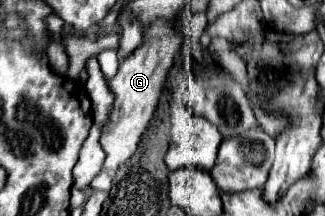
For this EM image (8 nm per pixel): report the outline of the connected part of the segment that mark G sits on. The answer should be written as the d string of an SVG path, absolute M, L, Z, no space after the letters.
M174 20L152 24L146 32L146 40L126 60L120 62L118 74L108 82L110 92L114 94L114 108L100 136L100 146L106 152L106 162L104 162L106 172L114 174L136 152L138 142L156 110L166 74L174 64L174 56L178 54L180 44L182 44L182 34L174 30Z

